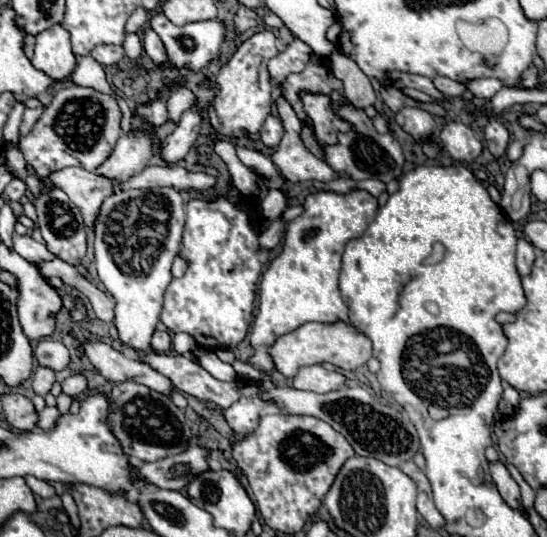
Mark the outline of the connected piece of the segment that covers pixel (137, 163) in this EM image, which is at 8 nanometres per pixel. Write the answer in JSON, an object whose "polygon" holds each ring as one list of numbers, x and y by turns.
{"polygon":[[133,131,131,135,123,133,113,153,101,167,97,167,95,173,101,177,109,177,115,185,121,185,127,179,139,175,147,167,153,155,151,145,153,135,149,131]]}

